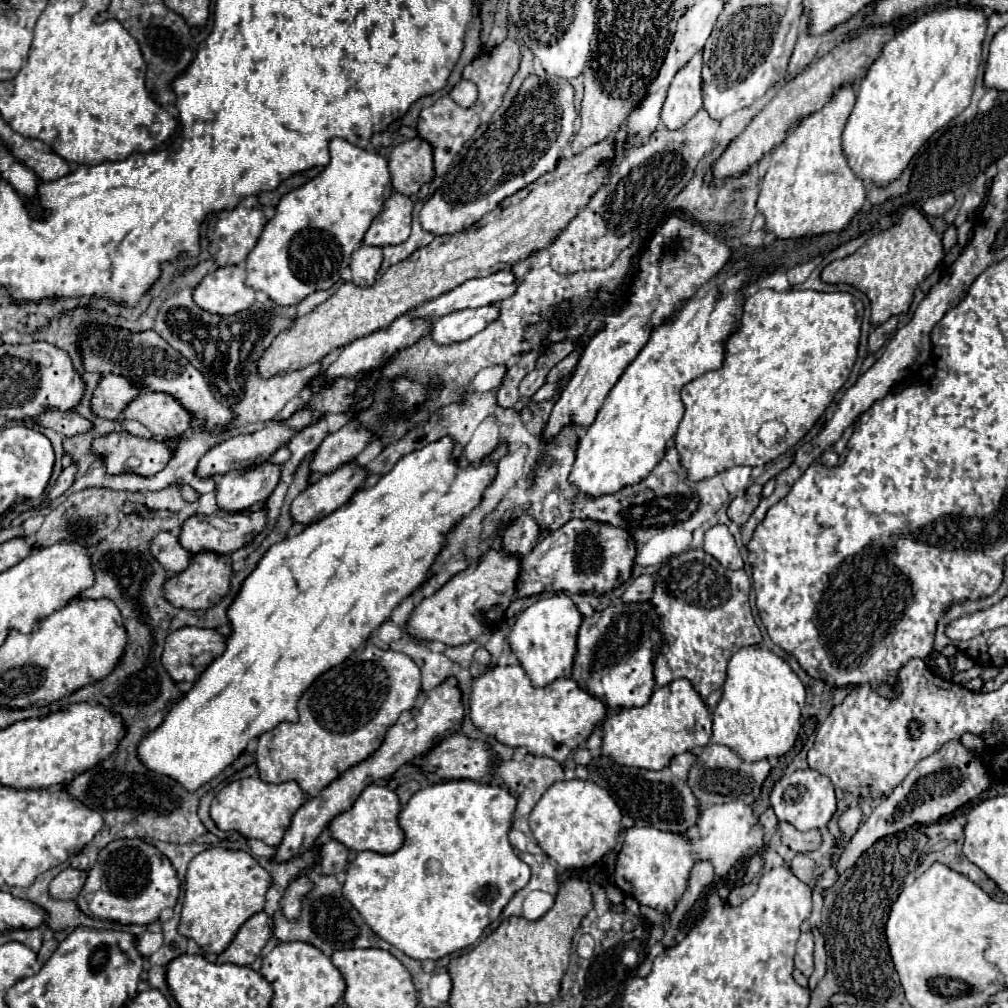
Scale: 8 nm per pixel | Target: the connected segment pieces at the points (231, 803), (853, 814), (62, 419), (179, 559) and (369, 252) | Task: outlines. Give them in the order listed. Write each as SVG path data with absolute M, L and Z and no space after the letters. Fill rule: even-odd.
M241 778L227 784L211 804L211 818L221 830L235 830L245 838L263 840L269 846L279 846L293 814L305 802L305 794L297 782L267 784L261 778Z
M847 808L841 816L839 816L839 828L843 832L843 842L849 842L849 838L857 832L859 824L861 824L861 818L863 818L863 812L861 808Z
M61 410L43 412L37 422L45 428L57 430L63 436L77 436L77 434L83 434L83 432L93 428L93 424L87 418L83 418L83 416L79 416L77 412L71 412L71 410L69 412L61 412Z
M161 532L151 544L151 550L161 566L171 574L179 574L189 566L191 554L179 544L179 538L171 532Z
M361 246L353 252L351 258L351 272L353 284L357 286L371 286L377 280L377 272L383 262L383 252L377 246Z

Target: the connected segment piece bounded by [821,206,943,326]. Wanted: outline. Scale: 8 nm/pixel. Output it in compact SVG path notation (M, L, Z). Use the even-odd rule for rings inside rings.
M911 206L903 212L897 224L873 234L857 252L827 264L821 272L821 278L829 284L847 282L865 292L871 300L871 322L879 326L887 318L905 314L909 310L915 288L937 268L941 260L941 238L933 232L927 218Z

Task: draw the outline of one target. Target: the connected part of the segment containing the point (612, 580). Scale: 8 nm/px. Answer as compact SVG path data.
M573 518L559 530L543 536L531 554L523 556L523 570L517 580L517 598L541 592L591 592L605 594L631 578L637 556L635 538L619 526L595 520Z

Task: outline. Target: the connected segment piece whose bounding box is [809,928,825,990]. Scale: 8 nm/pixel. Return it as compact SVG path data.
M813 928L811 934L815 938L815 972L809 978L809 988L813 990L815 984L825 976L825 948L823 948L823 934L817 928Z

